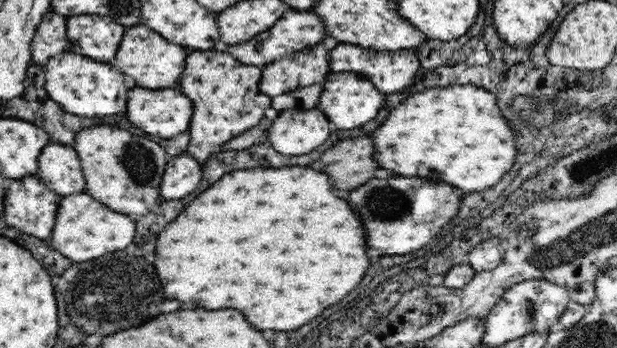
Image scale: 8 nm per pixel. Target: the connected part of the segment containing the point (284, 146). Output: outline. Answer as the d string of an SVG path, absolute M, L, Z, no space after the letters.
M283 110L277 113L269 129L269 141L283 155L305 155L323 145L331 135L329 120L323 110Z

